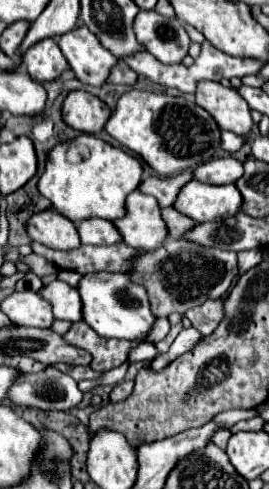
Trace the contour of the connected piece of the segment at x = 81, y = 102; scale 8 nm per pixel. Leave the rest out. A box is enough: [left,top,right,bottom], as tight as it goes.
[63,91,111,133]

